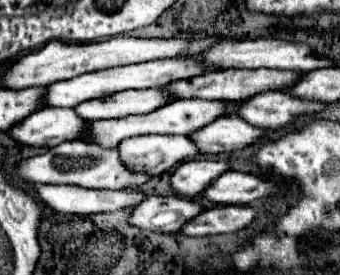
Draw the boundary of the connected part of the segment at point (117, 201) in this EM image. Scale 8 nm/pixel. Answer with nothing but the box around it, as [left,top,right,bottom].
[34,184,146,216]

